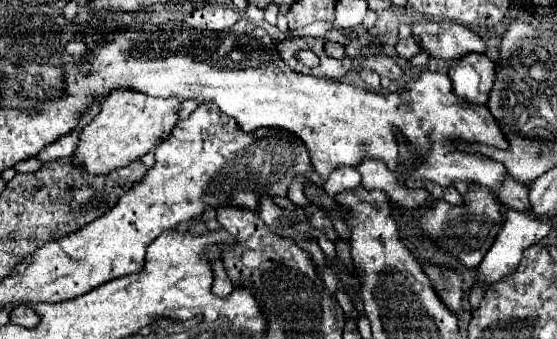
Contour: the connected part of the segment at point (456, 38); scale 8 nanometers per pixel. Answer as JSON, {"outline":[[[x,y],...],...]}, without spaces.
{"outline":[[[431,21],[415,23],[413,37],[419,37],[419,47],[435,59],[459,59],[467,53],[485,53],[485,43],[469,27],[449,23],[449,21]]]}

